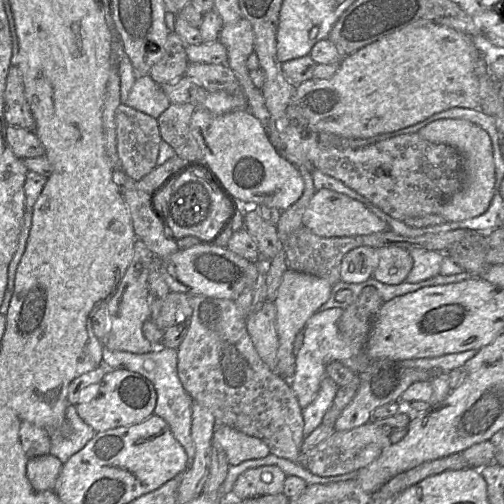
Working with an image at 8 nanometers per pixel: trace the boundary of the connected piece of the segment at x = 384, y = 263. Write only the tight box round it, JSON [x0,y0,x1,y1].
[372,247,413,285]

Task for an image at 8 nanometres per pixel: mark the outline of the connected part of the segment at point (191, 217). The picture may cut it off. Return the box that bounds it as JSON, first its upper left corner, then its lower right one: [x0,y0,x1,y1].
[169,182,210,227]

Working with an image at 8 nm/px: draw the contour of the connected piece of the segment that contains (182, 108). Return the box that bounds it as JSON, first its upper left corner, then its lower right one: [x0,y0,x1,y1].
[157,103,203,161]

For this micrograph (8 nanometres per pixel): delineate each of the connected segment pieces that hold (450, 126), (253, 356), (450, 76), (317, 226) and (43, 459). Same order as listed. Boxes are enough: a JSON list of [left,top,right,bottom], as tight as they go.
[[417,119,495,222],[177,295,305,467],[292,25,480,139],[302,188,389,238],[26,454,63,491]]

